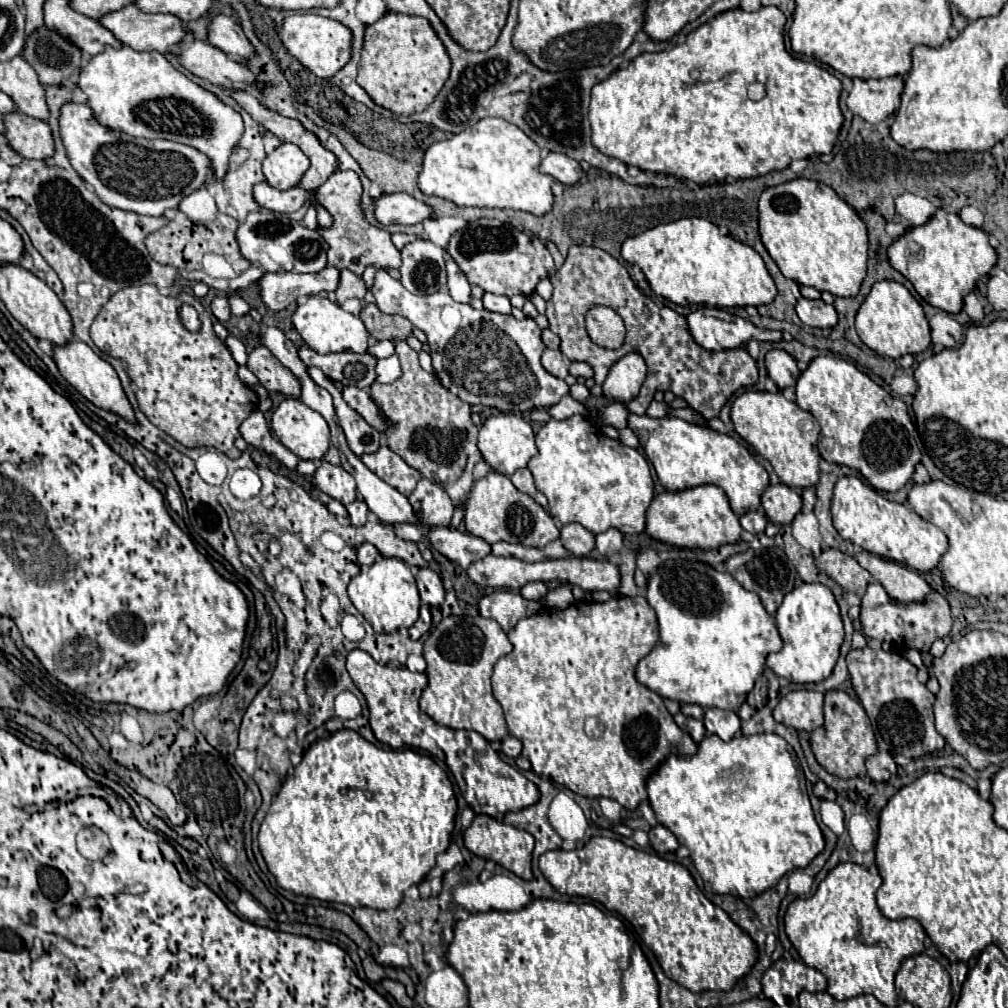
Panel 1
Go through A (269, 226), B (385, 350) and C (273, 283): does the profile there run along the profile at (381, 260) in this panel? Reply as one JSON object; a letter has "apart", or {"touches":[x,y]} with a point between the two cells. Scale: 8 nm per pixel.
{"A":{"touches":[326,244]},"B":"apart","C":{"touches":[333,266]}}

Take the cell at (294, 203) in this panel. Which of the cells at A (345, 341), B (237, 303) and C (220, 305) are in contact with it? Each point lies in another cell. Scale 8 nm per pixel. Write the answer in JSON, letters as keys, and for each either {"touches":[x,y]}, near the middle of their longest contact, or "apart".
{"A":"apart","B":"apart","C":"apart"}

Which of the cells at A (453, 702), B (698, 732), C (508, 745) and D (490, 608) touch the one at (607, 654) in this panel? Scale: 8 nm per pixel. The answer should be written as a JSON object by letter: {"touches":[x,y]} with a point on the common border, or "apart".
{"A":{"touches":[491,685]},"B":{"touches":[688,733]},"C":{"touches":[519,740]},"D":{"touches":[523,618]}}

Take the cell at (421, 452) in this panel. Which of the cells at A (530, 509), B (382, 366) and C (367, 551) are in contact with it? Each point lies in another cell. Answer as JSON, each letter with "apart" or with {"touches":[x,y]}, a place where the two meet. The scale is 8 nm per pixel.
{"A":{"touches":[468,494]},"B":{"touches":[398,376]},"C":"apart"}

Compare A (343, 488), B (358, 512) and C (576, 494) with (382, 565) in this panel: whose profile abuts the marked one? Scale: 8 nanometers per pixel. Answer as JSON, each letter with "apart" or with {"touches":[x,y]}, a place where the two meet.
{"A":"apart","B":"apart","C":"apart"}

